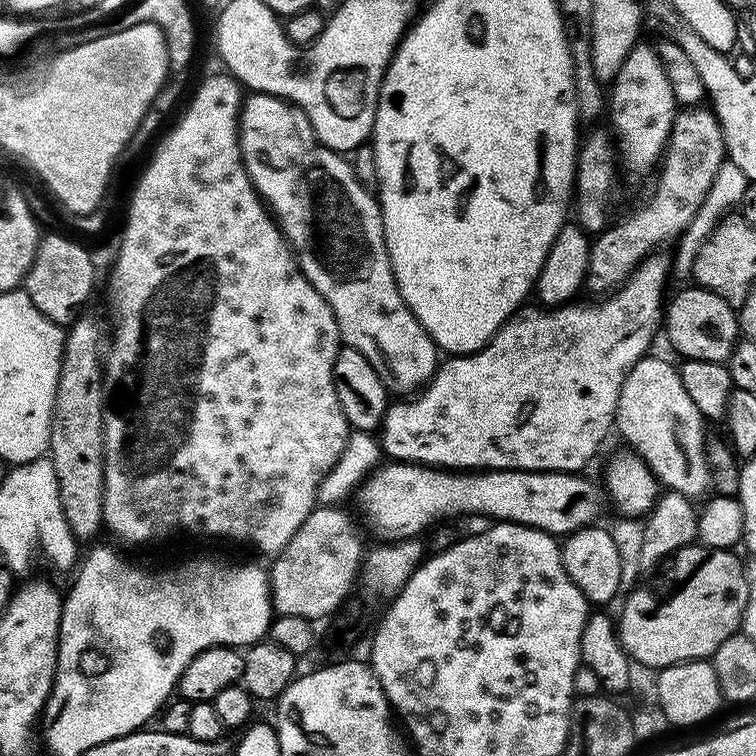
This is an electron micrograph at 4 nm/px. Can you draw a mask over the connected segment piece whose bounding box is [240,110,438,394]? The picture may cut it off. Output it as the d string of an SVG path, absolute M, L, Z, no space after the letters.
M299 110L288 111L292 112L252 112L248 116L248 124L246 116L246 126L240 129L240 157L244 159L244 168L248 172L250 182L256 187L260 199L264 201L268 211L272 213L276 223L280 225L280 231L288 239L288 244L292 247L292 254L296 258L296 265L302 270L302 274L308 279L310 286L314 286L314 290L318 290L318 294L322 294L322 298L326 298L326 306L330 306L330 310L338 322L341 341L347 347L358 350L358 354L362 354L362 358L366 358L366 362L370 362L370 366L374 366L378 378L382 378L382 382L388 387L389 393L415 394L427 385L436 372L438 349L436 343L430 338L428 331L418 322L418 318L414 318L410 306L406 306L406 302L398 290L398 282L394 278L390 266L390 254L386 250L384 223L382 222L377 197L359 184L351 163L341 153L335 152L332 148L325 148L324 143L314 134L314 130L310 126L310 118L306 118L304 112Z

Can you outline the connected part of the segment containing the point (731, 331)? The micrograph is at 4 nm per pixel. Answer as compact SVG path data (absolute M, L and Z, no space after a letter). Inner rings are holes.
M699 286L691 287L682 289L673 300L671 297L667 301L662 316L663 335L668 335L673 350L684 360L724 364L740 336L737 309L710 290Z

